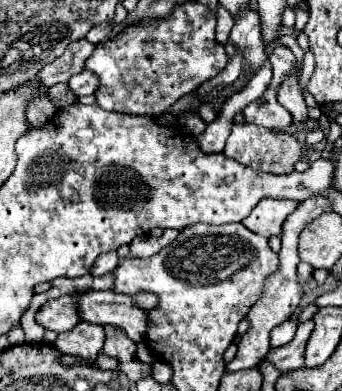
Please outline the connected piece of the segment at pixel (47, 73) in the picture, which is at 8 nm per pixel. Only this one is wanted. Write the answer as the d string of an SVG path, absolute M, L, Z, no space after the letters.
M87 38L83 40L75 40L75 44L67 46L67 52L63 52L63 56L59 56L57 60L53 60L51 64L43 66L37 74L39 82L49 88L57 82L67 82L71 76L79 74L85 66L85 60L91 56L95 44L91 44Z

